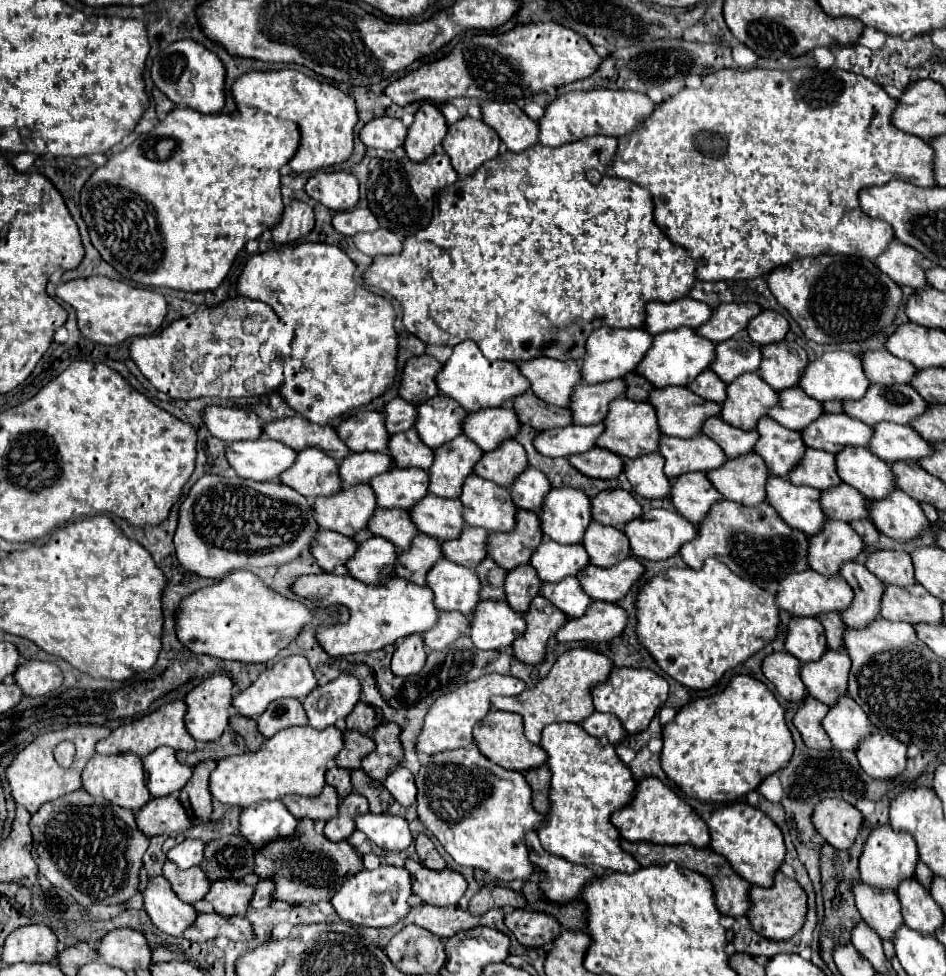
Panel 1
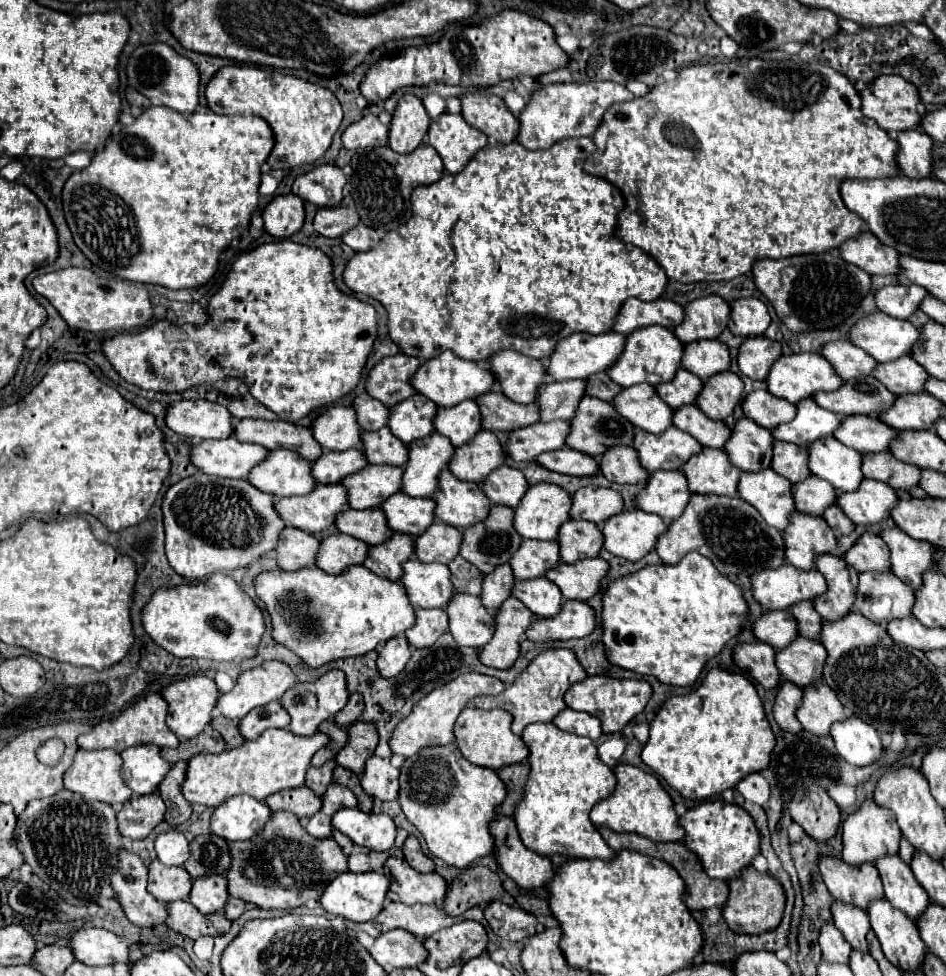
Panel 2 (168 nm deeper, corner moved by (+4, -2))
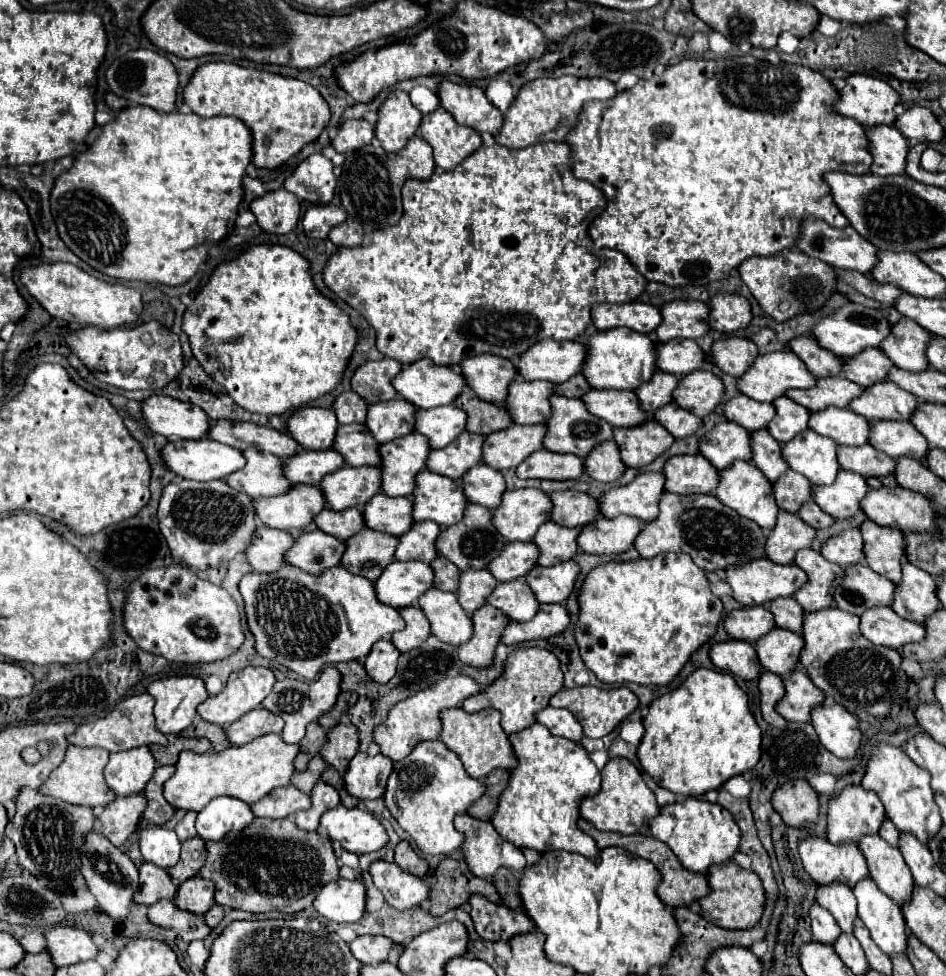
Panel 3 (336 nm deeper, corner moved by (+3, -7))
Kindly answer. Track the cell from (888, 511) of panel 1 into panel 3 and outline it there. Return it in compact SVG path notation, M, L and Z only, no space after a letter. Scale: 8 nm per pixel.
M840 470L836 484L812 486L812 500L832 518L850 518L860 510L860 500L866 496L868 484L860 474Z

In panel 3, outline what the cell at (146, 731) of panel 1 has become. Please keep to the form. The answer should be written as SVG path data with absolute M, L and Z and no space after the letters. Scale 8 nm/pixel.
M148 692L130 696L118 702L108 716L78 726L76 732L68 736L68 742L76 746L100 746L108 752L122 752L136 746L148 746L148 744L166 744L168 738L156 730L152 710L154 710L154 698Z

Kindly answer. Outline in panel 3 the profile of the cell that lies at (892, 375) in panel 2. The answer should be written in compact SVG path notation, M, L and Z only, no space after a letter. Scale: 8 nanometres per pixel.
M864 350L864 354L856 354L856 358L842 358L844 360L844 374L848 380L860 386L872 386L880 380L886 380L890 368L894 368L892 360L886 358L880 350Z

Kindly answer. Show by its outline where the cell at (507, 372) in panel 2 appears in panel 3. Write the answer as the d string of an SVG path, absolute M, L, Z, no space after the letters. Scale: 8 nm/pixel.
M478 354L460 362L460 374L478 398L500 406L508 394L508 384L516 376L516 366L500 356Z

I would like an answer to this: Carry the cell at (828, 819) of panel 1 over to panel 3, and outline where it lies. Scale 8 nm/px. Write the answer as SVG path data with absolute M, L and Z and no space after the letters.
M806 780L786 782L772 794L772 806L788 826L802 826L816 822L818 794Z

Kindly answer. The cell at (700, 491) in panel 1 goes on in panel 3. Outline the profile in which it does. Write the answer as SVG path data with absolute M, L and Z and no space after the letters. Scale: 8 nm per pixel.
M642 472L630 484L610 488L598 498L598 512L604 518L620 514L650 522L658 516L658 502L664 486L664 474Z

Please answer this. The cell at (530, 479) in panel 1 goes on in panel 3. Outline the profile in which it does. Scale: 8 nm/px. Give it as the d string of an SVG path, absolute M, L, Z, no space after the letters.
M486 464L474 466L462 476L462 490L472 504L480 504L486 508L496 508L500 504L502 492L506 490L504 476L498 470L492 470Z

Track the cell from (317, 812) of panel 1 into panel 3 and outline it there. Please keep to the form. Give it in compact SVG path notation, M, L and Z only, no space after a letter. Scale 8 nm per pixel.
M282 786L266 794L260 802L252 804L250 810L256 818L288 818L300 810L308 810L310 796L296 790L294 786Z

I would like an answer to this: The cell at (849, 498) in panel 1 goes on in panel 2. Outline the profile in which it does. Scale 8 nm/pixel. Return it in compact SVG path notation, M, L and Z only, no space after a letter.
M811 475L809 479L793 485L795 495L795 507L801 513L809 515L823 515L827 507L835 505L837 491L833 485L827 485L827 481Z

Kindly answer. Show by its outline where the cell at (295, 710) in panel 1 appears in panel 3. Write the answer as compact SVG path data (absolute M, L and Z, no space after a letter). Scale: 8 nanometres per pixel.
M254 708L252 712L244 714L242 718L238 718L236 722L232 722L226 728L226 738L230 744L240 746L246 742L252 742L258 736L264 734L278 734L284 726L284 720L264 708Z

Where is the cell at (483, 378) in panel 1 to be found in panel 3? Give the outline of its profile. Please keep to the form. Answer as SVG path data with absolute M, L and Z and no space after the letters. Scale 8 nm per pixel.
M420 358L396 374L392 386L416 408L436 408L452 404L466 386L460 372L448 366L436 366L430 358Z

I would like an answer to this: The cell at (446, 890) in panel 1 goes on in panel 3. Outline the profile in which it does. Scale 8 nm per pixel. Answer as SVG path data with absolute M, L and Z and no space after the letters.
M384 860L370 864L370 876L374 880L374 886L384 894L386 902L398 910L416 908L430 894L430 882L406 874L396 864L388 864Z

